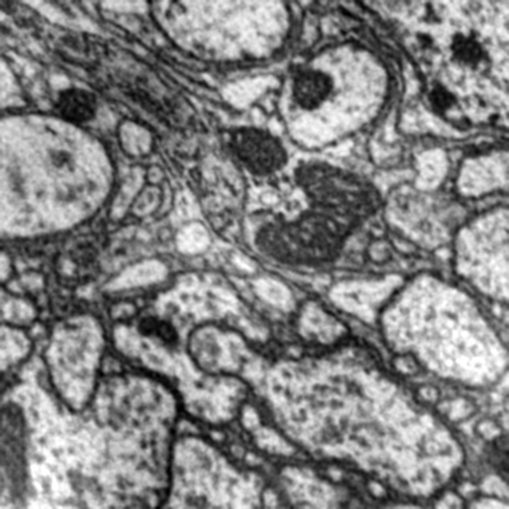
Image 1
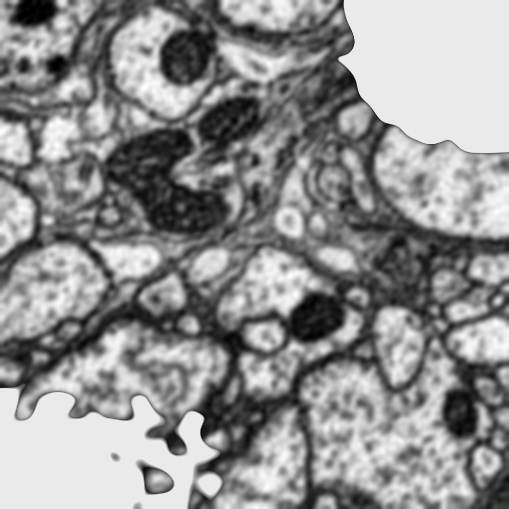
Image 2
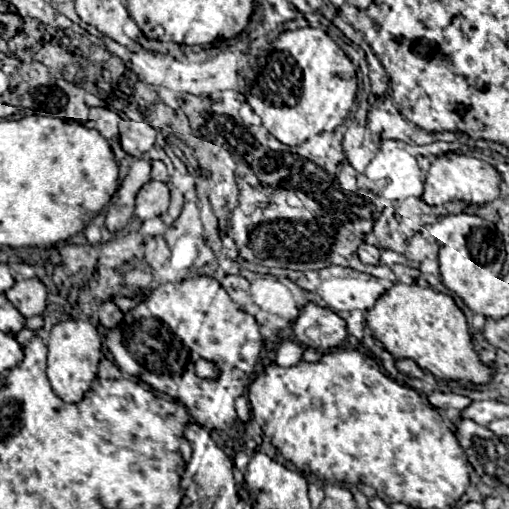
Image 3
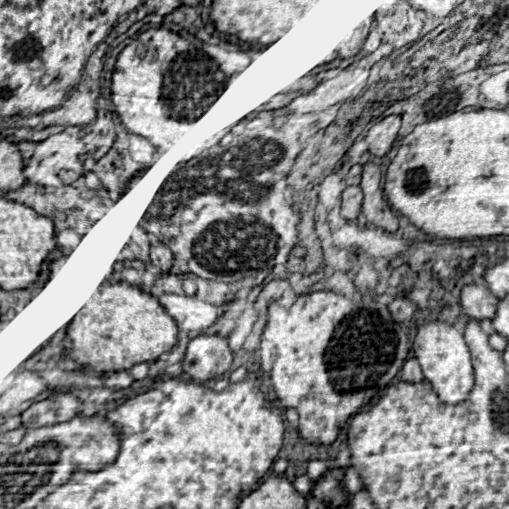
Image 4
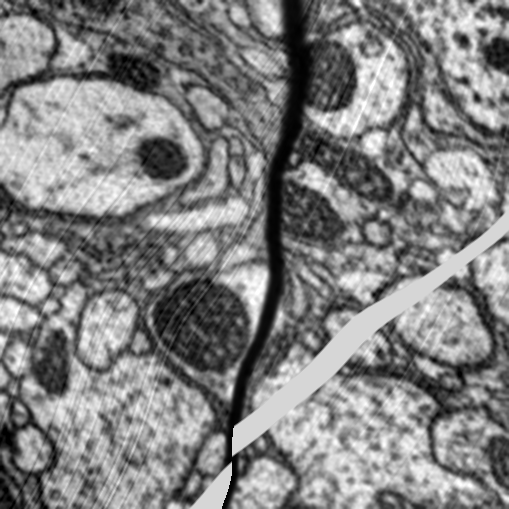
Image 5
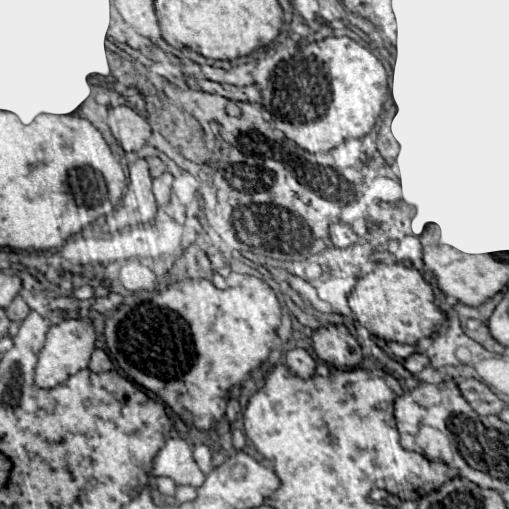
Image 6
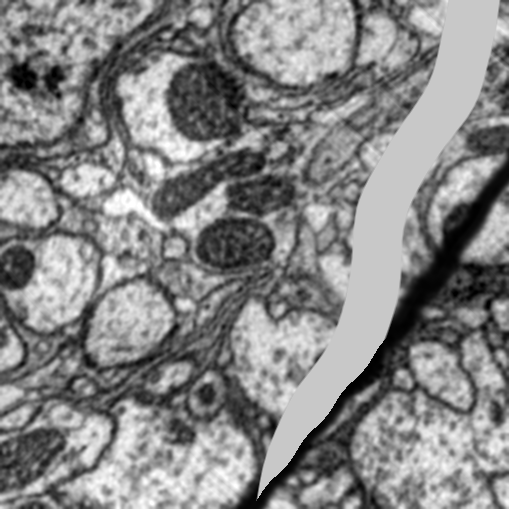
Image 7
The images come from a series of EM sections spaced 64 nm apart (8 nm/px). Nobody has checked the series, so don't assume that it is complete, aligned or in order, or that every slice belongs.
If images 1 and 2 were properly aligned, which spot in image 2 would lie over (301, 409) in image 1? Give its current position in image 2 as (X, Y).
(173, 386)

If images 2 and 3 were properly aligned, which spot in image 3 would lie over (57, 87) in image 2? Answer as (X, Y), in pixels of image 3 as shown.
(403, 123)

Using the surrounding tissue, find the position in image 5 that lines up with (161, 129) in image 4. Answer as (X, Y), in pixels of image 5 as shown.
(353, 117)

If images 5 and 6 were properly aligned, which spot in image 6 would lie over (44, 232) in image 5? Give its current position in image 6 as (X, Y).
(0, 267)

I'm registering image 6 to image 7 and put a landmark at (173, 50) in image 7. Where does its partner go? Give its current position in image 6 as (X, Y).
(331, 41)

